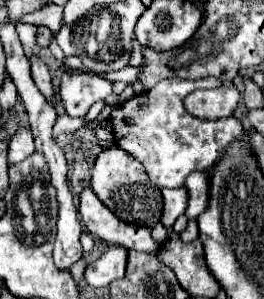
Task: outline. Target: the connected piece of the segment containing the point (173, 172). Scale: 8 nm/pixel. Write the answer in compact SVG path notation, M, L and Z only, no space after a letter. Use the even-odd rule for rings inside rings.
M167 78L161 80L149 92L137 94L127 102L111 110L109 122L113 128L115 144L135 156L147 170L151 182L159 188L177 188L185 182L191 172L211 170L215 162L225 154L231 142L235 142L243 132L243 122L237 118L201 120L189 114L183 106L187 94L199 88L219 88L219 78L203 80L181 80Z

